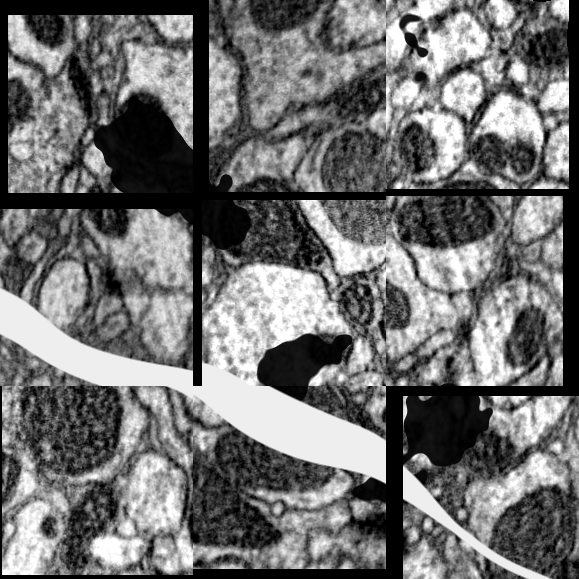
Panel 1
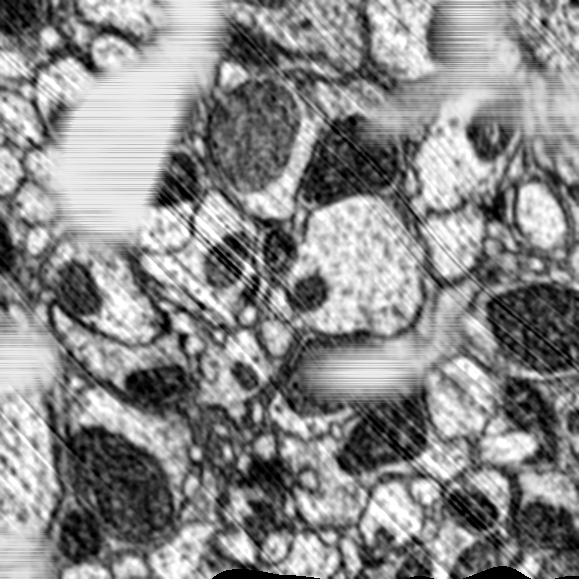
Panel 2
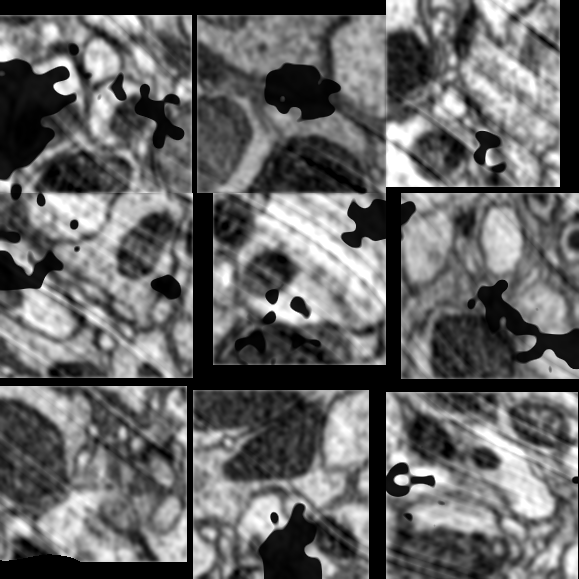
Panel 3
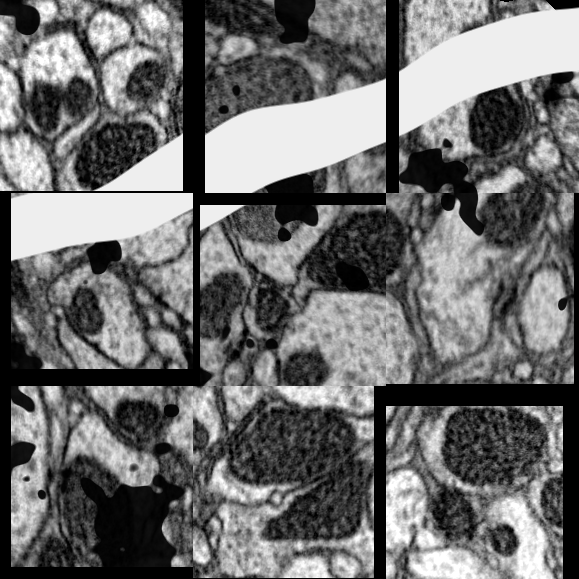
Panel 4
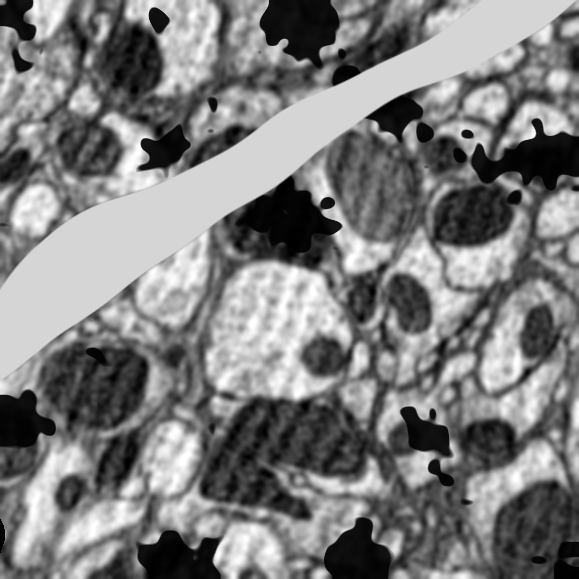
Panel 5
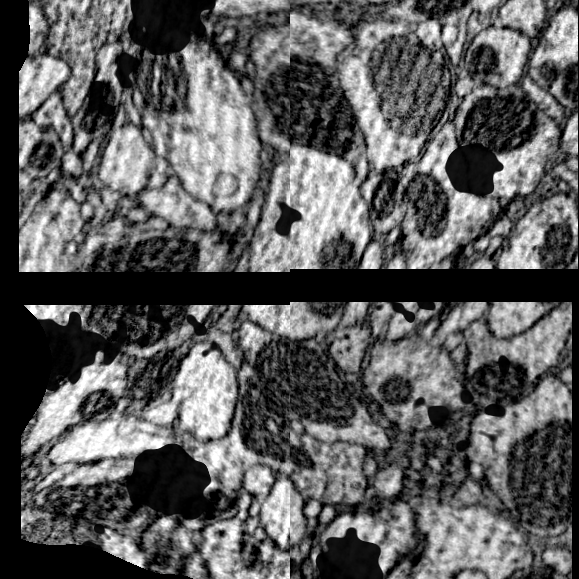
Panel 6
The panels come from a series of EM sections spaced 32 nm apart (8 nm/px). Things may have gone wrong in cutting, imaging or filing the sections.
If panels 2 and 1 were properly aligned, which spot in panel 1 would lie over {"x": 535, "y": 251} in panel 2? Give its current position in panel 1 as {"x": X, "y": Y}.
{"x": 74, "y": 329}

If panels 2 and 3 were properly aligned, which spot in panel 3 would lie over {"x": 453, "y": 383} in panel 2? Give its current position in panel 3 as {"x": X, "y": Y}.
{"x": 356, "y": 410}

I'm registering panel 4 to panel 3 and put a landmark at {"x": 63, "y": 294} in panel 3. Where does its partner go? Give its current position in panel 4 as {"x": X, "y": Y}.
{"x": 142, "y": 319}

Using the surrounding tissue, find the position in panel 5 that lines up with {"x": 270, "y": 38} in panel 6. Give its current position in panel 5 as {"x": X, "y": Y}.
{"x": 202, "y": 111}

